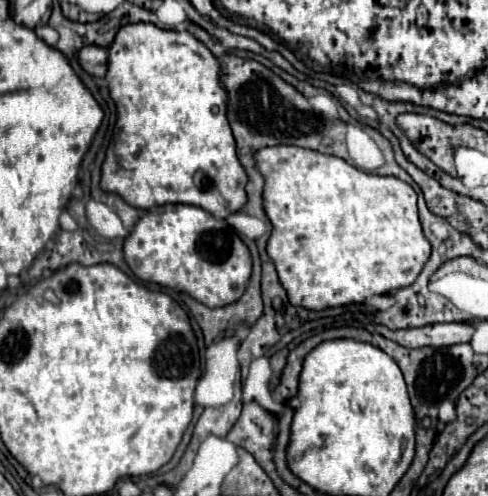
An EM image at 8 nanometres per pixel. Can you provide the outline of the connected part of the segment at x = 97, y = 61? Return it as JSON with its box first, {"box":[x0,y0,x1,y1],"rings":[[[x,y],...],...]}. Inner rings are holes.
{"box":[79,47,109,77],"rings":[[[83,47],[79,51],[81,67],[87,73],[91,73],[93,77],[105,77],[105,73],[107,73],[107,59],[109,59],[109,53],[103,47]]]}

